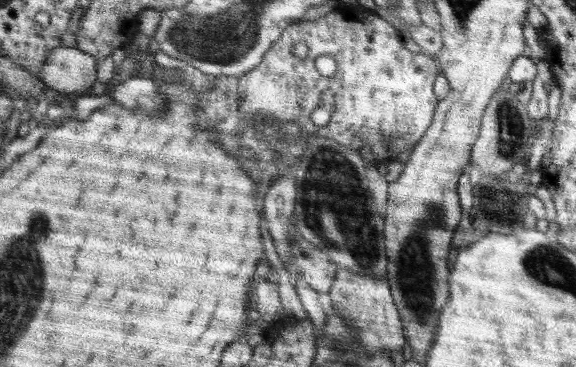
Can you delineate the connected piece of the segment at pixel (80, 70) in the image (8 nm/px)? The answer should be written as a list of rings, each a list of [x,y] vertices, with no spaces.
[[[56,47],[46,57],[45,65],[33,72],[46,87],[65,93],[68,97],[89,94],[97,81],[99,59],[77,48]]]

